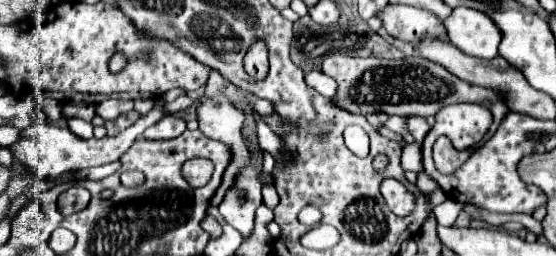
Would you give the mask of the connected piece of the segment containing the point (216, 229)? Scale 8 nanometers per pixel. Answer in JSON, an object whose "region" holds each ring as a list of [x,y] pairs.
{"region":[[[206,215],[206,217],[204,217],[204,221],[202,221],[202,229],[208,231],[212,239],[216,239],[216,237],[222,235],[222,225],[220,225],[212,215]]]}

